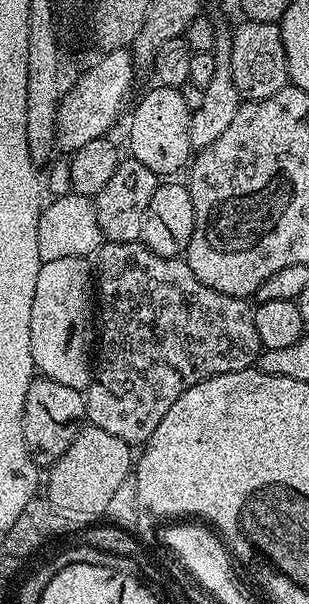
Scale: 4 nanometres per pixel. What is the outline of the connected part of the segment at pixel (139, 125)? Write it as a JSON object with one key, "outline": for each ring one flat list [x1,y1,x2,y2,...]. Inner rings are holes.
{"outline":[[155,87,137,102,136,109,132,112,128,148,132,151,129,152,131,159,142,162,142,166,146,166,146,170,153,172,157,178,172,178,180,167,183,169,189,163,194,152,190,146,192,113,179,88]]}

